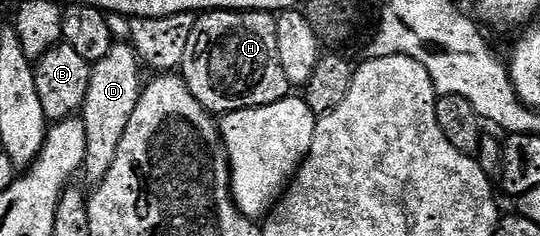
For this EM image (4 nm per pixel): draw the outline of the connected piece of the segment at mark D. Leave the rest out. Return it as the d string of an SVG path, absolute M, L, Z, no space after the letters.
M113 42L110 53L102 57L102 61L92 64L90 89L82 108L82 118L86 129L86 153L82 175L92 185L104 180L110 173L110 165L114 165L114 157L118 154L118 145L122 142L122 133L126 133L126 125L130 125L130 117L134 113L134 105L138 105L142 90L140 79L142 62L136 54L131 42Z

